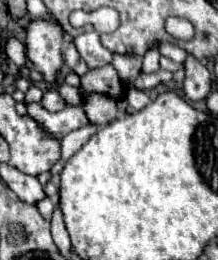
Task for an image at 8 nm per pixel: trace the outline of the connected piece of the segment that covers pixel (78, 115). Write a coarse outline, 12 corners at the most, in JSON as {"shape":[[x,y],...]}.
{"shape":[[36,102],[28,114],[54,140],[88,124],[82,106],[48,112]]}

